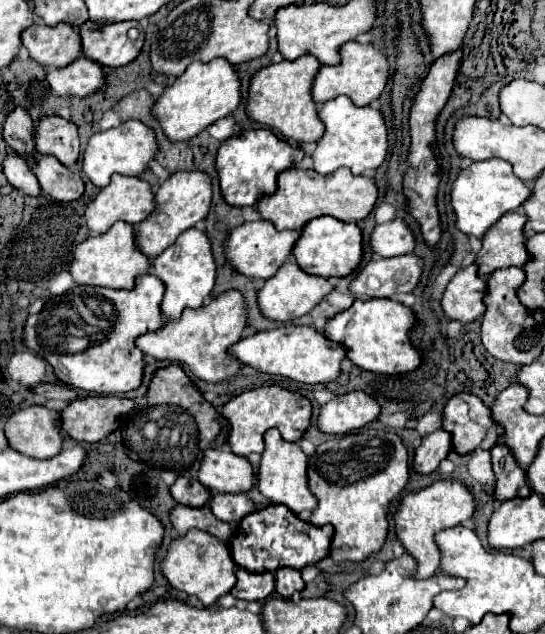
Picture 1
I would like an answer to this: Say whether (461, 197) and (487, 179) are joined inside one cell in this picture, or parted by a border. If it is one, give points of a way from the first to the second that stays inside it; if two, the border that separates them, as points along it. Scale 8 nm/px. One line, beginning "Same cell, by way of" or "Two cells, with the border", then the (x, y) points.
Same cell, by way of (470, 192)

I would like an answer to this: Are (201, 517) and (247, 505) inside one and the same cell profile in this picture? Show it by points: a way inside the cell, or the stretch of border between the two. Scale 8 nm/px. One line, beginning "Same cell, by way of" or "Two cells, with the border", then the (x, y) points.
Two cells, with the border (208, 505), (212, 509), (214, 516), (218, 520), (221, 520), (222, 522), (228, 524), (237, 525)

